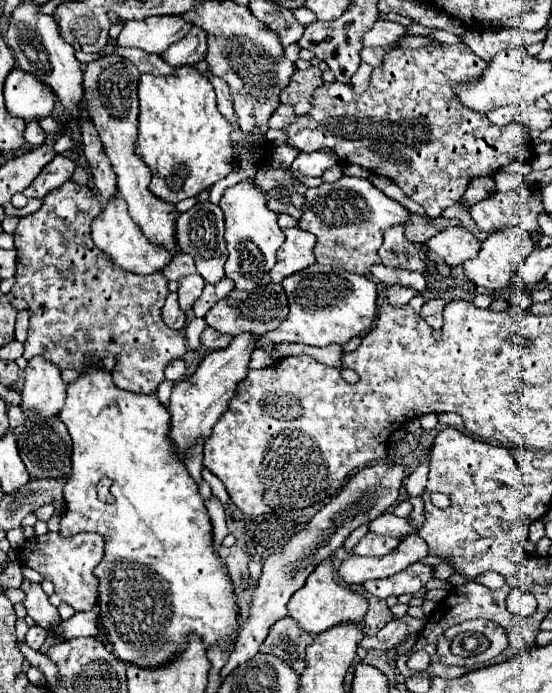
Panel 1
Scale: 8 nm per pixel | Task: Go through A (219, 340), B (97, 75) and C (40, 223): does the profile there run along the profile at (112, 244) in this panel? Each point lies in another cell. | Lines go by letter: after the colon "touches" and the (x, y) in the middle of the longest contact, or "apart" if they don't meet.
A: apart
B: touches (140, 227)
C: touches (109, 254)

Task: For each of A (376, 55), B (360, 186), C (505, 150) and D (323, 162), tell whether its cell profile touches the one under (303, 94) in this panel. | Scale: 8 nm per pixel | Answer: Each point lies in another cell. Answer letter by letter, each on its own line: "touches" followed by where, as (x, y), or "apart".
A: apart
B: apart
C: touches (310, 100)
D: apart

